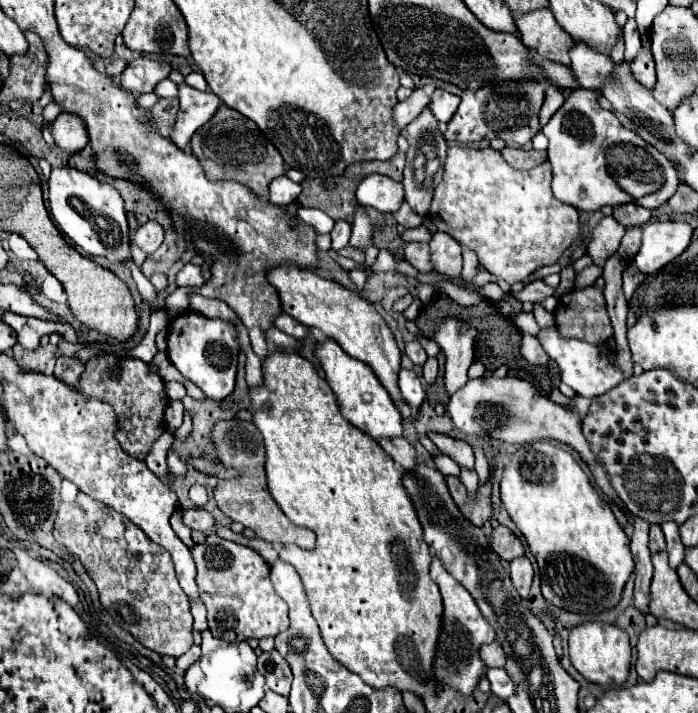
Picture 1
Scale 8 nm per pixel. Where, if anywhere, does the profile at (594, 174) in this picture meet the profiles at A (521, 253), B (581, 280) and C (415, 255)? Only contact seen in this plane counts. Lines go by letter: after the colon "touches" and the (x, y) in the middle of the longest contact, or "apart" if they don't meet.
A: touches (552, 191)
B: apart
C: apart

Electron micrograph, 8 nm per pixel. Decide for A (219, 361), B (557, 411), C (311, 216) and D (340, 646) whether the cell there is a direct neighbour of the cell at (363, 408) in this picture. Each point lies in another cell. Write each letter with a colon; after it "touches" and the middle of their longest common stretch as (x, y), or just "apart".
A: apart
B: apart
C: apart
D: touches (343, 416)

